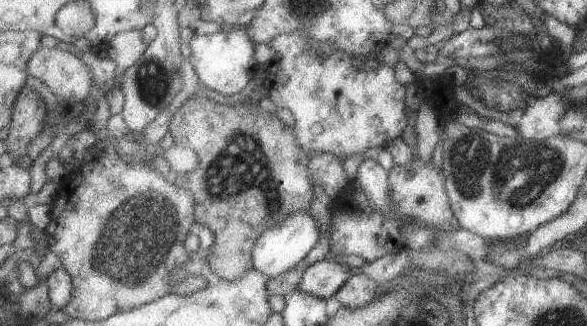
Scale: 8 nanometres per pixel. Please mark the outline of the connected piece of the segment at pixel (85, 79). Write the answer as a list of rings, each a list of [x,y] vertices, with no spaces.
[[[42,46],[29,60],[29,74],[40,79],[59,102],[87,102],[92,94],[90,66],[57,46]]]

